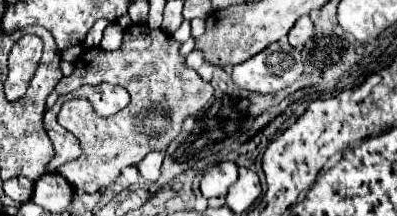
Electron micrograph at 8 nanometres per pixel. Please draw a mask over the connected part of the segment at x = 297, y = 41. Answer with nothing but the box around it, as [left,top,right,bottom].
[288,16,314,48]

